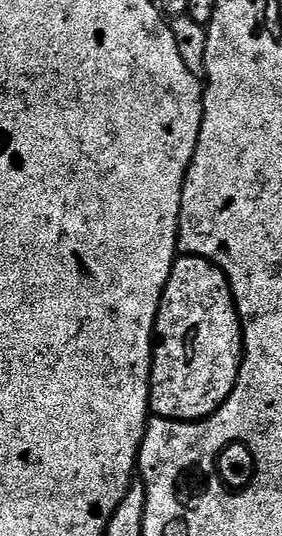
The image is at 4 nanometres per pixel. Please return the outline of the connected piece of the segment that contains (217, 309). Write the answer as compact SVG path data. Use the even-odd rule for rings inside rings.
M178 255L171 266L171 274L167 278L167 286L163 290L163 298L161 305L157 311L157 321L153 327L153 365L151 366L151 374L149 375L149 411L154 417L162 420L206 420L208 416L212 416L222 406L223 402L233 392L233 387L237 381L237 375L241 369L241 357L243 355L243 337L241 334L241 319L237 313L237 304L233 301L233 291L227 282L227 278L223 274L223 270L219 270L219 266L215 266L207 258L202 256L186 256Z

